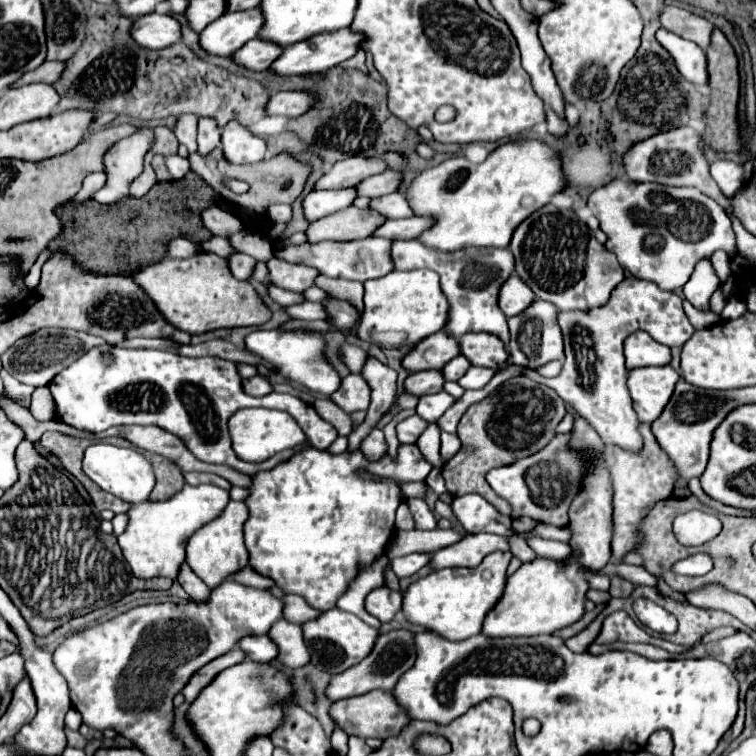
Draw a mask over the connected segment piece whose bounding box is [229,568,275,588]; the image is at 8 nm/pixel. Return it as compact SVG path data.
M243 568L241 572L229 576L229 580L241 582L241 584L245 584L245 586L255 586L255 588L271 588L271 586L275 586L275 582L271 582L271 578L261 576L259 572L255 572L255 570L251 570L251 568Z

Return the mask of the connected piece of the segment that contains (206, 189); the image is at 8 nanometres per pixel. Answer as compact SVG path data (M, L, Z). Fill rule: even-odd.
M193 170L185 174L181 180L173 182L159 182L155 184L143 198L127 198L127 204L103 206L95 200L87 200L83 204L67 202L55 210L61 218L63 230L51 244L51 252L69 252L71 256L79 256L79 264L87 266L89 272L111 272L111 274L135 274L143 266L161 262L167 256L167 242L173 238L185 236L193 242L205 242L211 238L209 230L203 226L201 212L209 206L225 204L247 230L271 230L273 222L269 216L257 214L243 206L235 206L233 202L223 200L201 176ZM201 196L201 202L199 202ZM201 204L201 206L199 206ZM111 264L111 268L109 268Z

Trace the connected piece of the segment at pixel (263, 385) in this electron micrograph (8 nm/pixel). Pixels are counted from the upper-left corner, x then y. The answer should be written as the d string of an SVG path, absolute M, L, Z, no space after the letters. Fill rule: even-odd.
M253 376L251 380L243 380L243 388L251 396L265 396L265 394L273 392L271 382L267 382L263 376Z

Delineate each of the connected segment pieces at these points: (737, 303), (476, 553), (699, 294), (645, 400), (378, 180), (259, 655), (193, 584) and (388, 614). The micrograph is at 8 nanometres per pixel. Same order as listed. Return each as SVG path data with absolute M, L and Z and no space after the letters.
M733 296L728 300L720 316L723 320L733 320L742 316L745 312L747 312L745 300L739 298L739 296Z
M469 534L461 542L437 551L429 566L433 570L443 568L475 568L491 552L507 552L509 542L497 534Z
M701 260L695 266L695 272L689 278L689 282L683 286L683 294L697 310L709 310L709 298L717 290L717 286L719 286L719 278L711 262Z
M649 366L629 372L629 394L633 398L633 408L641 422L655 422L667 406L679 374L671 366Z
M385 170L381 174L375 174L365 179L365 182L357 184L355 186L357 195L369 196L369 198L377 198L377 196L385 196L389 192L395 192L399 186L401 186L401 180L399 178L401 172L395 172L395 170Z
M247 636L239 642L239 648L247 654L249 660L255 662L273 662L279 654L279 648L275 642L271 642L269 636Z
M187 564L181 566L177 582L183 586L183 590L189 594L191 600L195 600L195 602L207 602L209 600L207 584L203 584L203 580L199 576L195 576Z
M383 586L383 588L369 592L369 596L365 600L365 608L369 614L377 616L385 624L397 616L397 612L401 610L401 602L403 602L403 596L399 592Z

